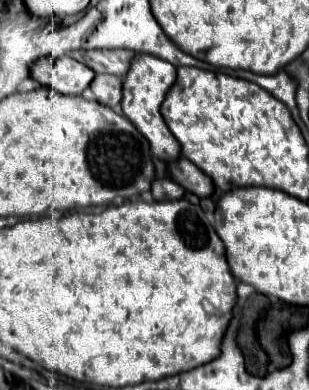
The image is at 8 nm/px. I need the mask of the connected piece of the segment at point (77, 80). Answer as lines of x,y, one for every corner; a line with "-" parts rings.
46,56
32,66
34,80
62,94
82,94
90,86
94,76
96,72
70,56
62,56
58,60

